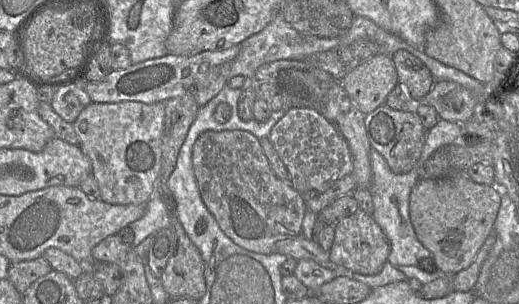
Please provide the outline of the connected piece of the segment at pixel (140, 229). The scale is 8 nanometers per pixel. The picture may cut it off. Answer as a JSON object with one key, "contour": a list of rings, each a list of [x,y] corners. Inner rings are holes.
{"contour":[[[151,196],[145,204],[144,215],[128,225],[134,232],[133,246],[140,244],[153,232],[171,226],[172,214],[167,202],[172,204],[165,196]]]}

